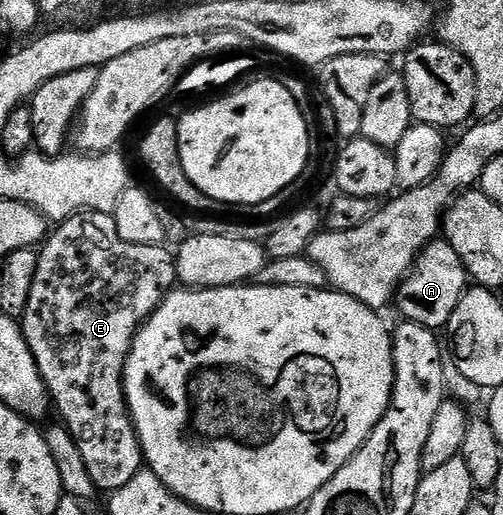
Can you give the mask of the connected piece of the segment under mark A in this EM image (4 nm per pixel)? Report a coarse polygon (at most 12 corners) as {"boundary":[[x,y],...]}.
{"boundary":[[445,239],[399,285],[400,318],[442,330],[469,278]]}

